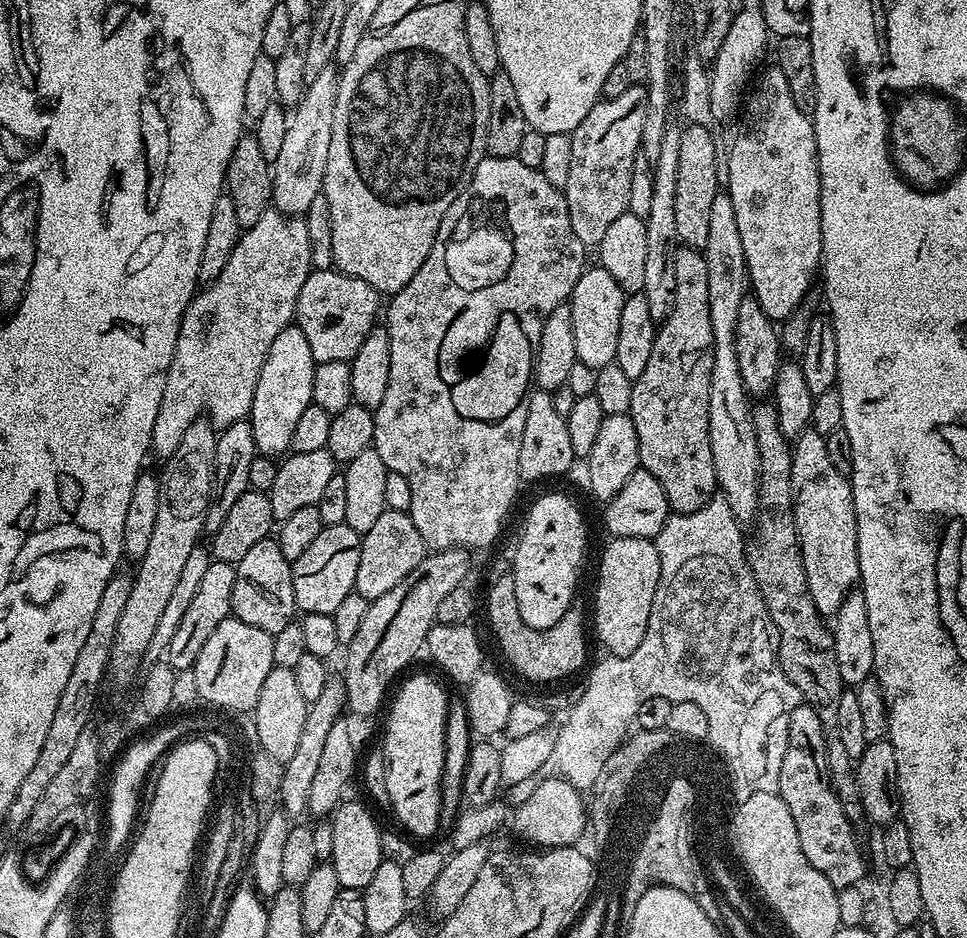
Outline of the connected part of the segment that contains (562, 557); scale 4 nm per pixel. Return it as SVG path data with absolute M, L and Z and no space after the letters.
M540 496L532 504L520 541L516 544L516 557L512 560L510 575L514 578L514 594L518 594L518 614L531 628L554 626L569 608L576 596L576 567L584 560L588 532L584 529L584 516L572 500L564 496Z

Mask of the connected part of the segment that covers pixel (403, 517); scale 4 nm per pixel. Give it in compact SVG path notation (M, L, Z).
M392 508L385 510L374 526L362 534L355 592L370 602L382 598L382 594L386 594L386 590L394 590L394 586L398 586L398 582L402 582L402 578L406 578L406 574L410 574L425 555L424 539L422 534L418 534L418 526L414 526L411 516Z

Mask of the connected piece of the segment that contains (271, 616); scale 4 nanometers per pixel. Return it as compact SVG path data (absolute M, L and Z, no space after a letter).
M269 538L256 543L246 553L246 558L236 563L232 616L250 626L258 626L258 630L266 630L272 636L297 619L292 561L286 558L286 554L282 554L279 539Z

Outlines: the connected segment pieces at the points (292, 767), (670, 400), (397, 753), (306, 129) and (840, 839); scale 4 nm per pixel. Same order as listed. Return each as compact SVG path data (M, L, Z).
M336 674L329 675L326 690L322 690L321 696L313 704L308 705L308 717L306 723L302 726L298 751L283 764L284 773L282 774L282 786L280 787L279 807L290 818L300 818L307 813L308 803L310 802L310 785L313 784L314 774L318 771L328 731L334 727L334 722L342 719L347 707L347 690L343 679Z
M683 246L677 247L674 258L674 282L678 282L678 287L674 290L674 310L670 310L670 318L663 320L657 327L654 350L650 350L650 362L646 362L646 370L642 370L642 374L637 380L632 381L632 411L630 415L634 422L634 430L638 430L640 467L645 468L650 474L654 474L654 478L658 478L662 490L666 490L668 507L673 513L690 514L694 510L702 510L702 506L706 506L706 502L710 502L718 492L714 454L710 450L710 378L714 366L714 330L710 326L710 293L706 282L706 258L703 251Z
M412 676L391 697L388 725L384 728L384 763L388 804L409 837L432 836L440 828L440 783L444 780L444 735L448 732L448 696L432 676Z
M335 67L322 70L318 78L308 81L304 97L287 117L286 138L282 150L271 165L272 201L285 216L303 217L310 202L321 195L326 174L326 158L330 154L330 130L334 126L334 102L340 85L340 72Z
M801 703L790 714L788 727L788 745L786 758L782 758L782 774L780 775L779 796L786 802L790 815L794 817L794 826L798 826L798 843L802 845L802 854L806 854L810 866L819 870L837 890L854 888L861 883L864 876L864 852L856 841L853 821L846 818L842 810L842 802L836 799L832 783L828 777L826 764L826 738L822 734L822 722L818 722L818 714L814 714L811 704Z

